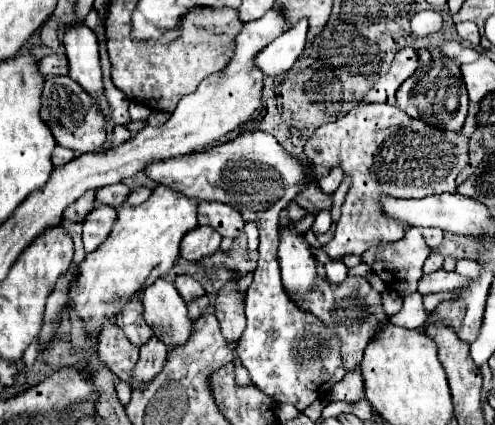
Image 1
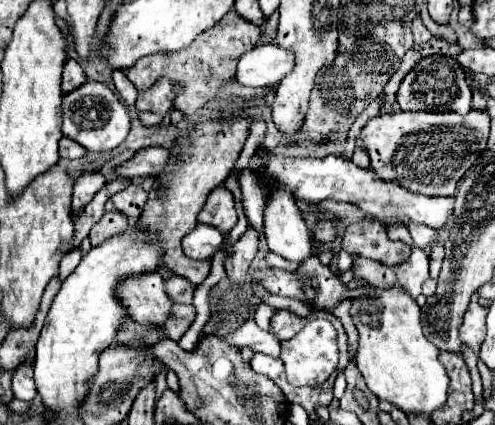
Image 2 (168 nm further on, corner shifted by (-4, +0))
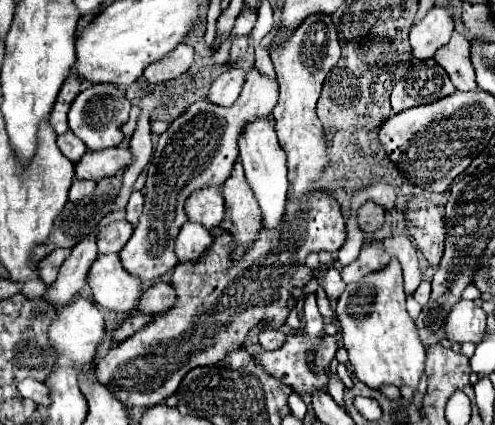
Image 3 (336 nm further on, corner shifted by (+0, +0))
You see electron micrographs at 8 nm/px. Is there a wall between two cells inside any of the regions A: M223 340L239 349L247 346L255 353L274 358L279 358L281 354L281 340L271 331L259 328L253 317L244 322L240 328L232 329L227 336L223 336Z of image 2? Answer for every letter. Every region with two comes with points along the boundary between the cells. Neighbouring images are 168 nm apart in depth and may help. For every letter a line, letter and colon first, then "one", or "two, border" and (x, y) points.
A: one

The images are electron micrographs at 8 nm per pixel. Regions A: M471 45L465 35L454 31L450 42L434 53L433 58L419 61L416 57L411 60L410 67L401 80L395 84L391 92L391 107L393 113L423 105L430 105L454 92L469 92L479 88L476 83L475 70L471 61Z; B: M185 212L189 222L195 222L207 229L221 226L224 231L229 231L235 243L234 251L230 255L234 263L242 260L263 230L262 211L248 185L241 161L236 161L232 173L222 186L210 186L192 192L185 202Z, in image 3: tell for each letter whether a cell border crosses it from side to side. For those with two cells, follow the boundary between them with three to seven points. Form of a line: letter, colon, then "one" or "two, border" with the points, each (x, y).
A: two, border (432, 58), (447, 73), (449, 80), (457, 90)
B: two, border (222, 186), (221, 194), (224, 200), (225, 211), (221, 225)

